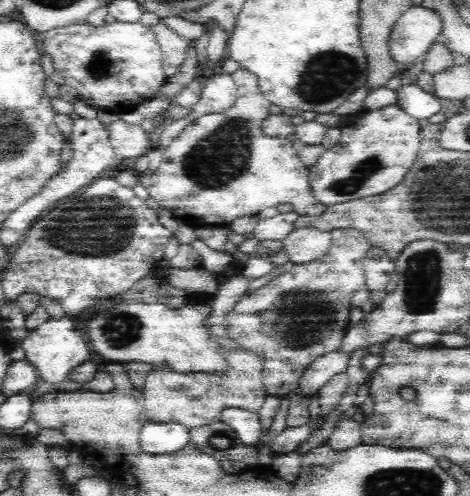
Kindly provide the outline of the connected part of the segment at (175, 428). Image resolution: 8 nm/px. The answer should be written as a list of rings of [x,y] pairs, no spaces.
[[[148,422],[140,434],[142,450],[152,456],[166,456],[166,454],[178,456],[182,448],[188,448],[190,440],[192,440],[190,428],[174,422],[168,424]]]

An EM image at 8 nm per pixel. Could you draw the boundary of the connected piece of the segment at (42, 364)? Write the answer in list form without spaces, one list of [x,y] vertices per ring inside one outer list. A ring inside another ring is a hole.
[[[68,314],[62,318],[48,318],[46,322],[42,322],[40,328],[32,330],[26,336],[22,348],[26,352],[26,358],[36,366],[40,382],[46,382],[50,386],[64,384],[70,378],[72,368],[84,364],[90,358],[90,348],[86,344],[84,330],[80,330]]]

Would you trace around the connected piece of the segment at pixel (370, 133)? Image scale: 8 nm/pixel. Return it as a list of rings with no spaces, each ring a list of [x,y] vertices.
[[[398,104],[384,106],[376,112],[358,112],[342,118],[340,142],[328,148],[310,168],[310,186],[324,206],[382,196],[402,184],[418,158],[422,144],[420,124]]]

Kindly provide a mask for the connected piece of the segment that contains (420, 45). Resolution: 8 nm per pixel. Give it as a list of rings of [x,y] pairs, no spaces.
[[[412,6],[394,24],[388,52],[400,68],[414,66],[424,60],[424,54],[436,44],[442,30],[442,20],[434,10]]]

